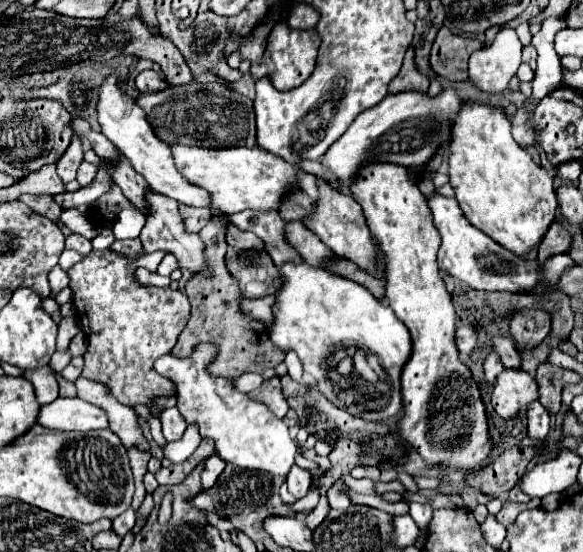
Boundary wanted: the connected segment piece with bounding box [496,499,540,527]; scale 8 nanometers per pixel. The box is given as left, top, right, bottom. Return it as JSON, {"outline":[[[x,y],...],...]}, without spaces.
{"outline":[[[532,499],[530,503],[516,503],[516,501],[504,501],[502,503],[502,509],[500,513],[496,515],[496,521],[502,523],[504,527],[512,525],[518,517],[518,513],[522,513],[524,509],[532,509],[532,507],[540,507],[540,501],[538,499]]]}

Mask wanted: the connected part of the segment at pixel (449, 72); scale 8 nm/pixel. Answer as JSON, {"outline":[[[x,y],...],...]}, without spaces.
{"outline":[[[442,27],[432,45],[430,65],[440,77],[448,81],[466,81],[468,57],[472,51],[480,49],[480,45],[482,43],[476,39],[452,35],[448,27]]]}

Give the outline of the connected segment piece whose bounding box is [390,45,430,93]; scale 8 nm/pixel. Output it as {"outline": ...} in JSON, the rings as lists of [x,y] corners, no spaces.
{"outline":[[[410,45],[398,77],[390,83],[390,93],[400,93],[400,91],[422,91],[422,93],[426,93],[428,85],[430,85],[430,79],[418,71],[418,67],[414,63],[414,47]]]}

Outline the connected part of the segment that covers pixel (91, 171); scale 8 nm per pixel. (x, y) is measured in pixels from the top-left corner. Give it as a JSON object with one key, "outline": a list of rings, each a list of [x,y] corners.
{"outline":[[[84,161],[80,165],[80,169],[78,169],[78,181],[80,181],[80,185],[88,185],[94,179],[94,175],[96,175],[96,167],[92,163]]]}

